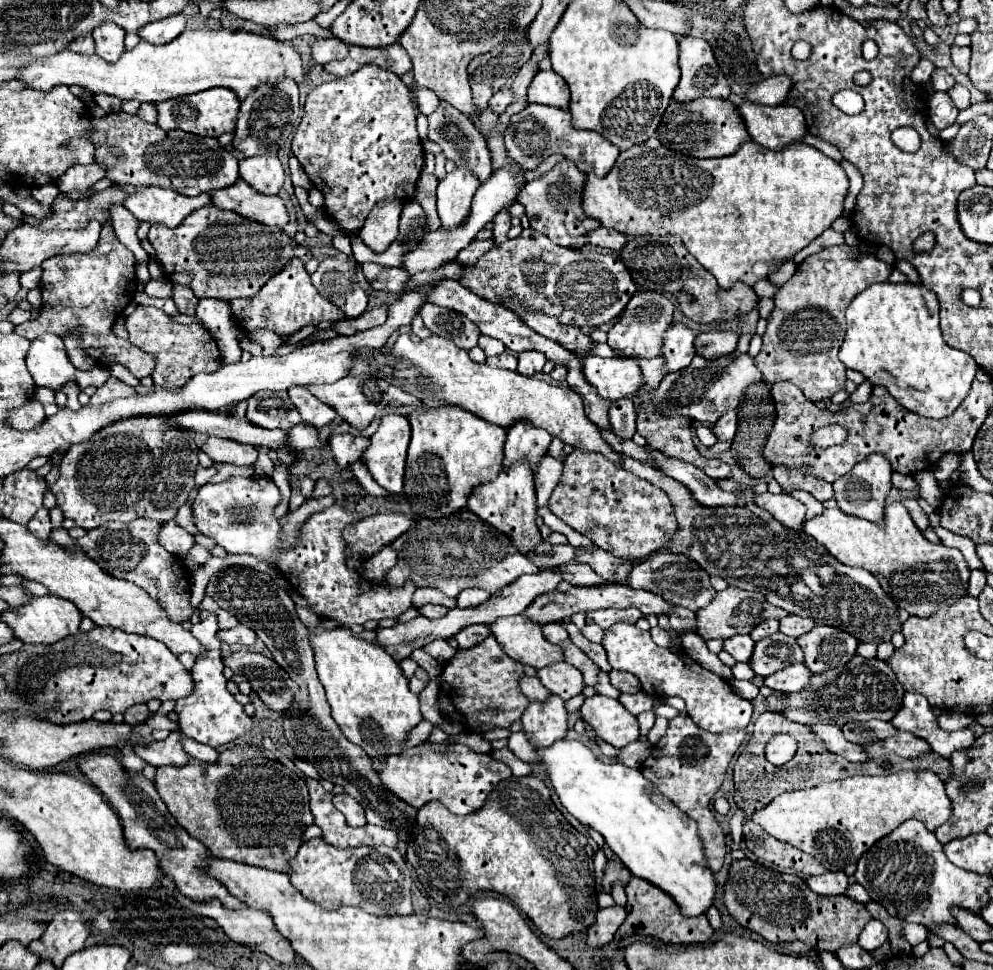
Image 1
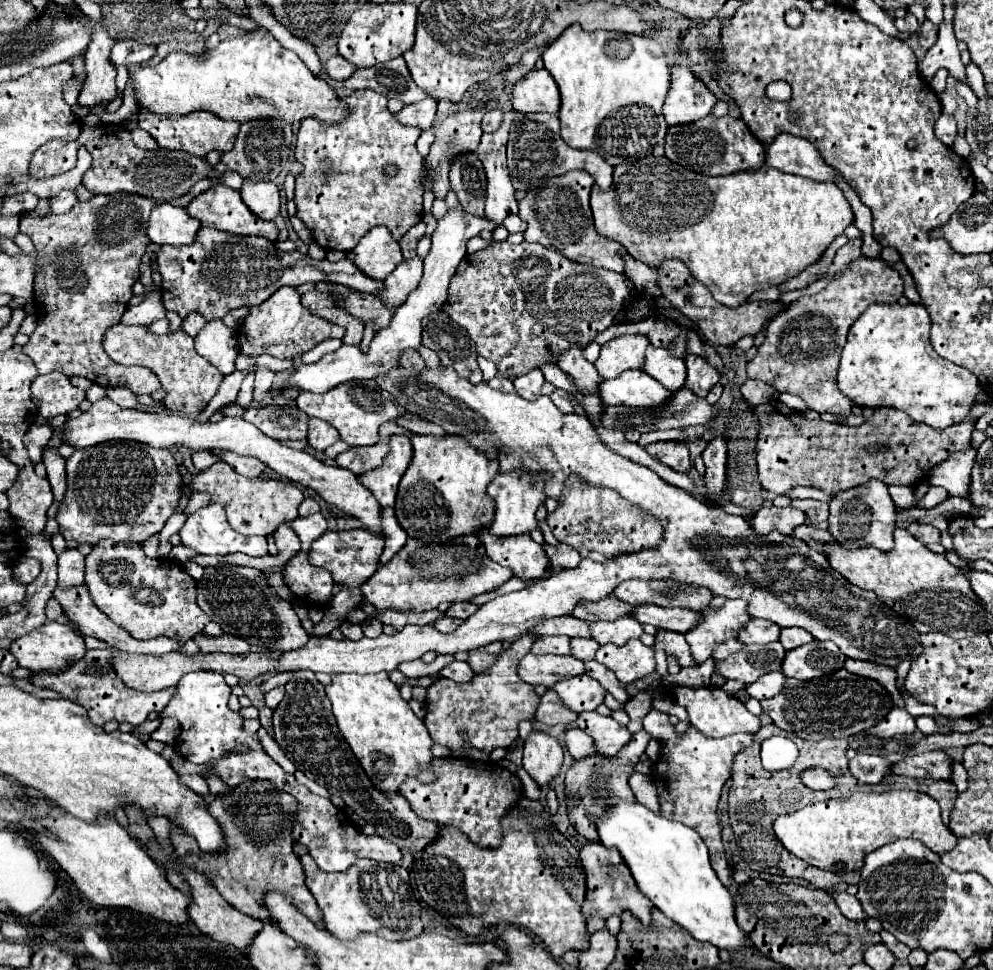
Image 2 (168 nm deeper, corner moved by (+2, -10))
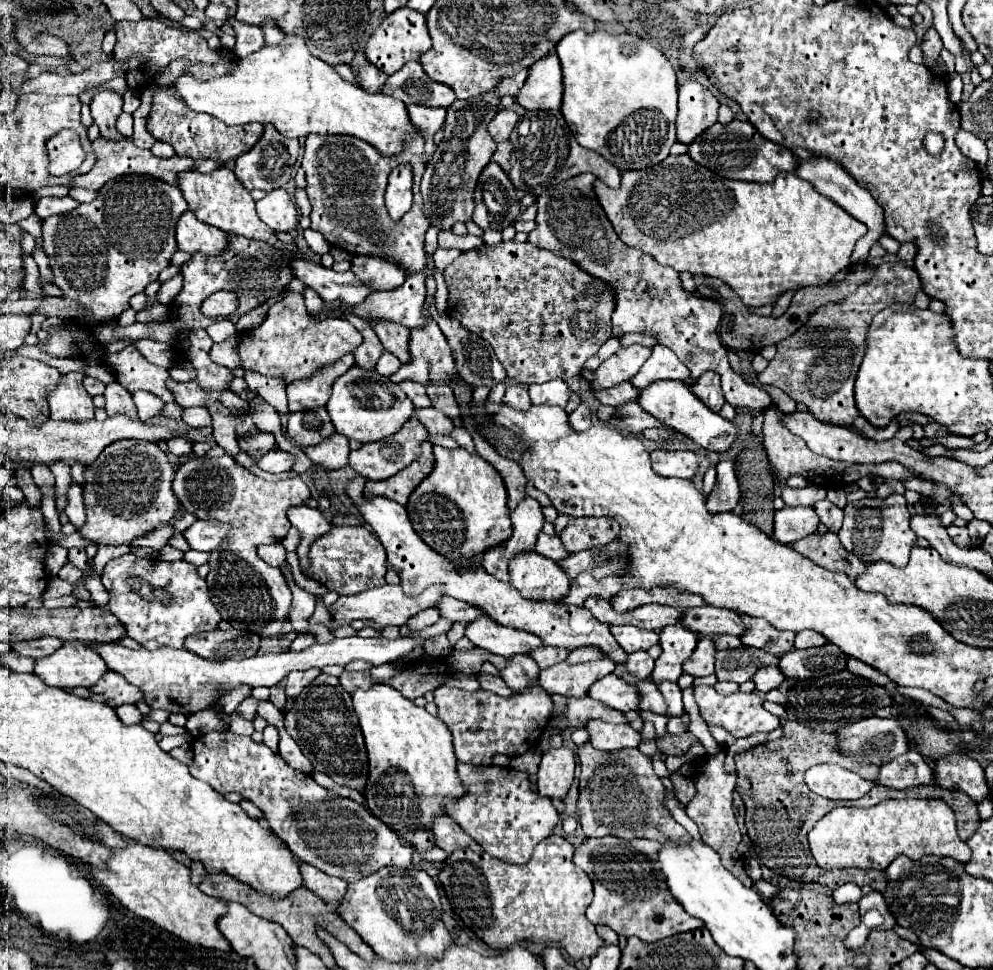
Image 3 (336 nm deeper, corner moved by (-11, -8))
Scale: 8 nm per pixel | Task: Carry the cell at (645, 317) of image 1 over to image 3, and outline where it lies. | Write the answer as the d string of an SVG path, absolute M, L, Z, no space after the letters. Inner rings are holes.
M633 344L633 346L621 348L593 372L591 382L595 382L595 388L611 388L615 384L621 384L633 378L649 356L651 356L651 348L645 348L645 346Z

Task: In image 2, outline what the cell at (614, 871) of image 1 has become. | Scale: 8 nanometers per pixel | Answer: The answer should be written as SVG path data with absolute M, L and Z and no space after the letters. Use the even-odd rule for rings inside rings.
M586 844L580 850L580 862L586 870L586 900L582 904L582 914L584 916L600 916L600 918L610 918L614 914L622 914L624 910L630 910L642 924L650 924L650 908L652 902L646 900L646 896L636 888L634 880L630 878L630 870L626 870L626 864L618 850L608 850L602 844Z

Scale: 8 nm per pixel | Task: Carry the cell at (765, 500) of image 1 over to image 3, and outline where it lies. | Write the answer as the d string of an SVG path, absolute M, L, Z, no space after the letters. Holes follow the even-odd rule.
M785 506L775 512L773 538L781 544L791 544L813 534L819 526L819 516L813 506Z

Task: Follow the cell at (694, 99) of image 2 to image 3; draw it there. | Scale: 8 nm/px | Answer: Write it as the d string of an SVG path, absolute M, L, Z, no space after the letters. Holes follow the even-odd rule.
M685 82L679 86L679 114L677 114L677 140L691 144L703 130L717 122L717 98L699 82Z

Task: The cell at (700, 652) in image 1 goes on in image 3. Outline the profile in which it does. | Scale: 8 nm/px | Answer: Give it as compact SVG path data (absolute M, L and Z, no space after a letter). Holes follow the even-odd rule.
M667 626L661 630L661 656L655 660L655 670L651 674L653 682L659 684L663 680L673 680L683 674L681 666L683 662L693 654L697 646L695 632L683 628L683 626Z

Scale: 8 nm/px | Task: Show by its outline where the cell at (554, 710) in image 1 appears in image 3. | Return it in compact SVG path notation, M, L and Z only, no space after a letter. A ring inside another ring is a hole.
M557 748L543 754L539 764L539 794L545 798L563 800L573 784L575 756L569 748Z

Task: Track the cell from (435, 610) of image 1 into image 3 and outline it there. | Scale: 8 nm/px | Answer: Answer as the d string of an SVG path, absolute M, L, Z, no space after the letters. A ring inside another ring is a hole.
M483 616L473 620L465 628L465 636L479 648L485 648L489 652L501 654L505 658L515 654L529 654L531 650L543 646L543 640L531 632L505 628L497 624L493 618Z

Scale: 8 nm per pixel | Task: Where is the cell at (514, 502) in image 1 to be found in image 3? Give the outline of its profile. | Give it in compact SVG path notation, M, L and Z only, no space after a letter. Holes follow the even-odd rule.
M537 552L517 554L509 562L509 576L511 586L515 586L523 598L539 602L557 602L571 588L567 574L559 570L553 560Z

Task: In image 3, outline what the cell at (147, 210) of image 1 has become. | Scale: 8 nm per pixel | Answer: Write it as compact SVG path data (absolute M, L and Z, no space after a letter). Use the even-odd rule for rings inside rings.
M187 210L177 224L177 246L183 252L195 254L207 254L207 256L215 256L215 254L223 254L223 250L227 250L227 234L219 228L213 228L209 224L203 224L195 218L195 214L191 210Z

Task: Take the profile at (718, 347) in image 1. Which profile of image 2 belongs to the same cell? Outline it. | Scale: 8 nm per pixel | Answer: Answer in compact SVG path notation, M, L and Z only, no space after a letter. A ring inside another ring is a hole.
M688 354L686 358L686 368L688 368L688 378L686 386L694 390L698 396L706 396L710 388L720 380L720 372L716 366L708 364L702 356Z

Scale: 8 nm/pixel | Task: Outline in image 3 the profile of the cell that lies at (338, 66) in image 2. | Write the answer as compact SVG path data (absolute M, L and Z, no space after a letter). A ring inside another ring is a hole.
M367 64L359 70L357 74L357 80L359 80L359 86L371 94L377 94L381 92L383 88L383 82L387 82L387 74L383 74L379 68L375 68L373 64Z

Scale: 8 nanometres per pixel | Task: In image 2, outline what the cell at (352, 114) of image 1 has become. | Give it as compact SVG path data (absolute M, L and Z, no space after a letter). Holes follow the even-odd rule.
M354 90L342 98L348 114L338 124L322 124L322 120L306 118L298 130L296 160L304 164L304 172L296 176L296 206L298 216L312 230L314 240L326 250L350 252L358 240L378 224L394 232L394 238L406 234L410 226L422 218L422 156L416 150L416 140L422 130L406 126L386 108L388 98L370 92ZM388 166L396 166L396 174L386 174Z

